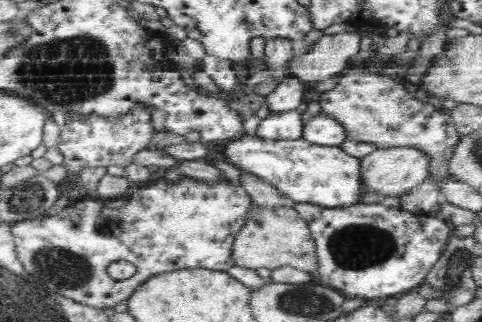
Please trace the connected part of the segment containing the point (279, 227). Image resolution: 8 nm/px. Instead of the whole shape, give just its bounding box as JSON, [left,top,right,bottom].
[233,207,317,273]

